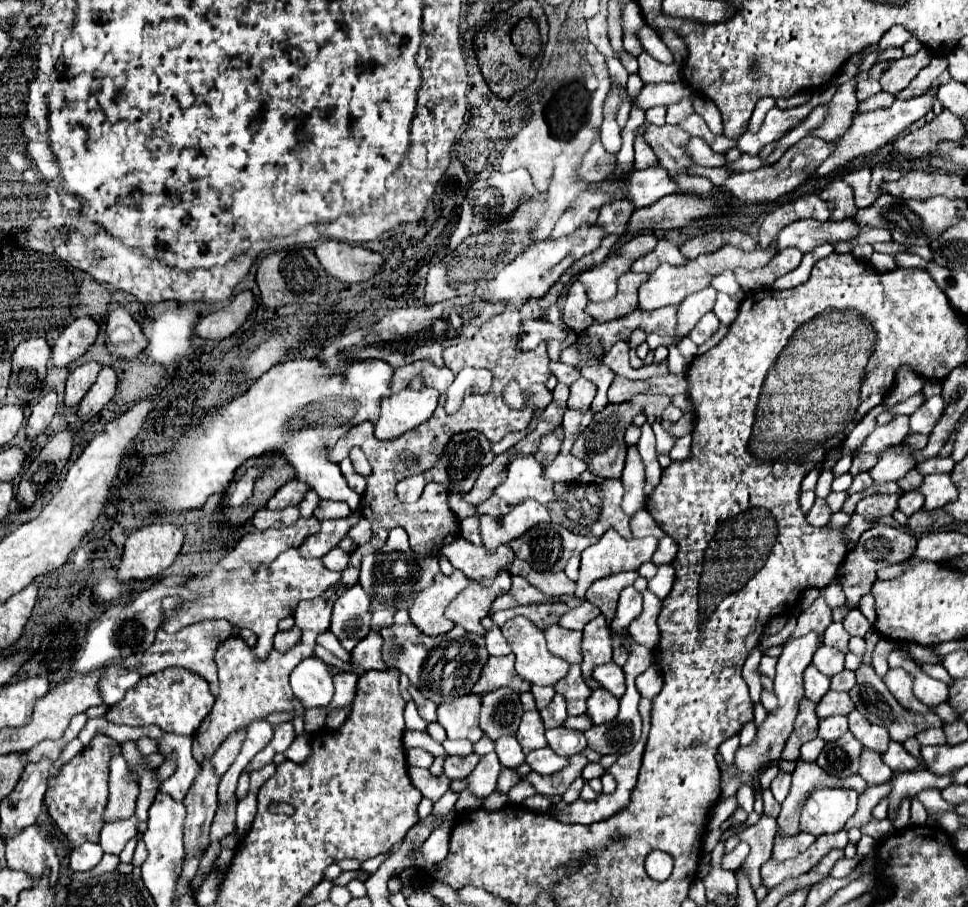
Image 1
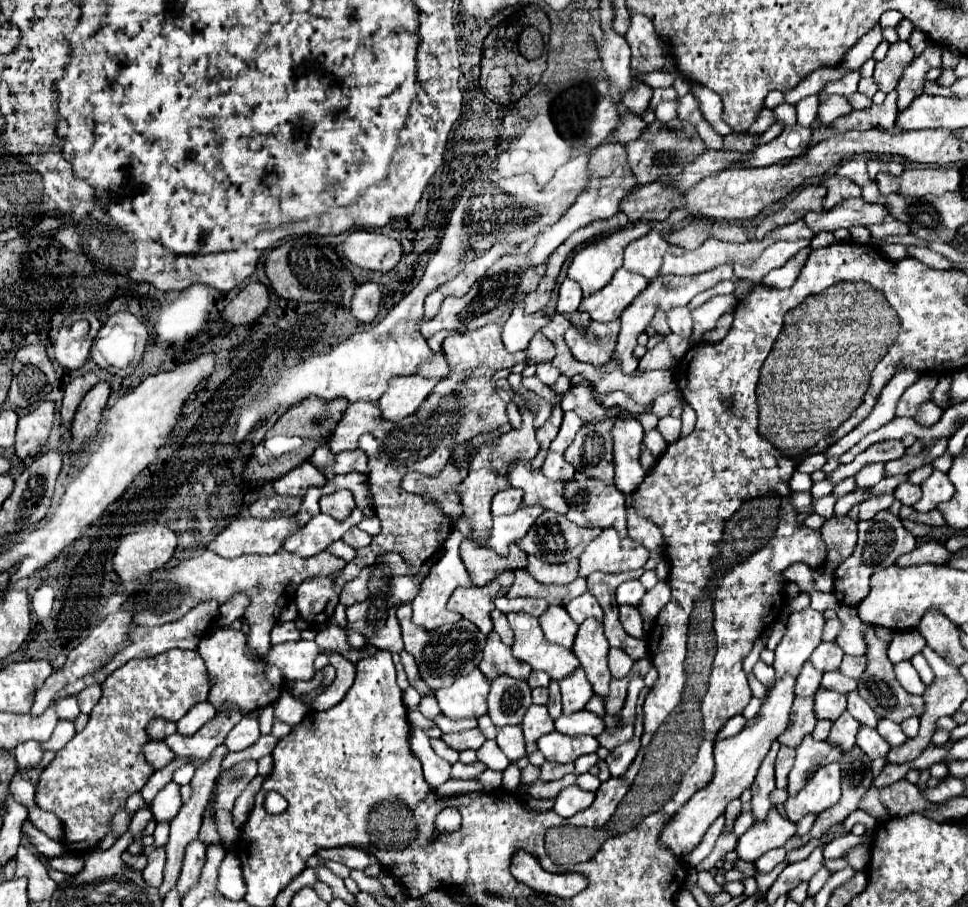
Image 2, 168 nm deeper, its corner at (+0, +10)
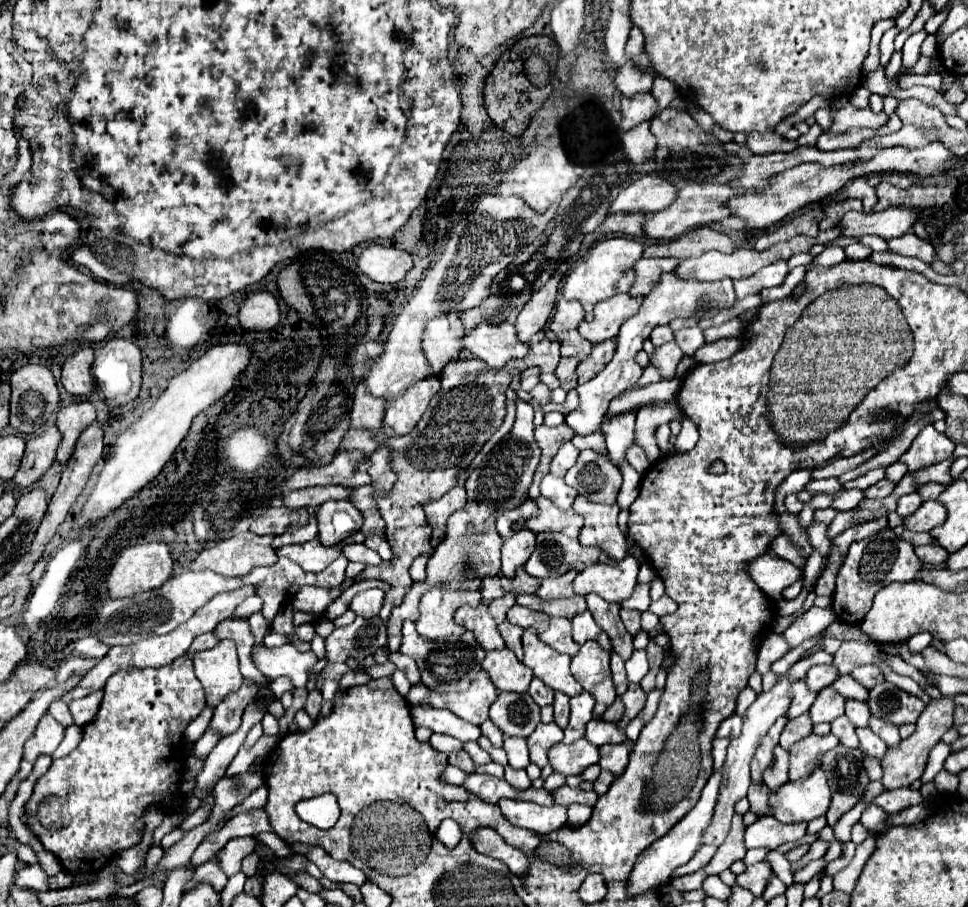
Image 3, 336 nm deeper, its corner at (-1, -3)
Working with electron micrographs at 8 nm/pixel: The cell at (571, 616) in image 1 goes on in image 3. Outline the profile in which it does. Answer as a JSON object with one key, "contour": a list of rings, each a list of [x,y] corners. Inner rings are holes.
{"contour":[[[588,610],[574,616],[572,626],[574,626],[574,640],[578,644],[584,644],[586,640],[596,640],[598,644],[602,644],[602,648],[610,650],[610,640],[606,636],[606,632],[594,622],[594,616]]]}

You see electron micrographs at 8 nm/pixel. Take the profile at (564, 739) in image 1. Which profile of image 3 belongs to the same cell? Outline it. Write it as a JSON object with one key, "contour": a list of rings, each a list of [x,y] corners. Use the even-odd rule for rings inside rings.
{"contour":[[[592,718],[586,726],[586,740],[594,746],[618,744],[618,740],[626,740],[624,730],[618,730],[614,722],[604,722],[602,718]]]}

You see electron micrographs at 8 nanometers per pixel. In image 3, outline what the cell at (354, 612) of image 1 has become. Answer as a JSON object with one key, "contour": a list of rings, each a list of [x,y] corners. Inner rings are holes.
{"contour":[[[370,588],[352,598],[350,610],[362,618],[372,618],[382,608],[382,600],[384,600],[384,592],[380,588]]]}

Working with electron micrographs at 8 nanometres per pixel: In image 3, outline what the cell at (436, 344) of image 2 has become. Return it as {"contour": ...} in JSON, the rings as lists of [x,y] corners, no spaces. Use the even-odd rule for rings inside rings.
{"contour":[[[508,321],[502,324],[484,322],[464,338],[464,349],[494,368],[502,368],[512,358],[526,356],[528,348],[526,342],[518,340],[514,324]]]}

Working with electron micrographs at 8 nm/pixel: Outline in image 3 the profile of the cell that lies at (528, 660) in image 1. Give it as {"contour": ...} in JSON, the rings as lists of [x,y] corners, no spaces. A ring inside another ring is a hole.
{"contour":[[[524,630],[522,644],[524,644],[522,664],[530,668],[534,676],[540,678],[546,686],[550,686],[552,690],[560,690],[566,696],[576,696],[584,690],[570,674],[572,658],[568,654],[558,654],[530,630]]]}

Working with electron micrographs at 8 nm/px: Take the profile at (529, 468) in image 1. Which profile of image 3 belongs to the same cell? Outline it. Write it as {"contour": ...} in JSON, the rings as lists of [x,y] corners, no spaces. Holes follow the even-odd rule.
{"contour":[[[540,496],[534,502],[538,504],[540,514],[530,518],[526,522],[526,528],[530,528],[536,534],[538,532],[562,532],[566,536],[578,536],[578,532],[584,524],[584,518],[578,512],[574,512],[574,508],[560,510],[558,506],[554,506],[544,496]]]}

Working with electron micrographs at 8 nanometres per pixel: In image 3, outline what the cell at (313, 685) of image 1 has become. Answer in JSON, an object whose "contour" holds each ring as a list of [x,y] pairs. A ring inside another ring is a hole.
{"contour":[[[260,644],[254,646],[252,660],[268,680],[284,676],[292,680],[294,688],[304,688],[308,682],[308,670],[316,664],[318,658],[312,650],[298,652],[292,644],[284,644],[274,650],[268,650],[264,644]]]}

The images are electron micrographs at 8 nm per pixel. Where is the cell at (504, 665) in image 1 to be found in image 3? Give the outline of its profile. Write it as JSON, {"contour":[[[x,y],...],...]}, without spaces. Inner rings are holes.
{"contour":[[[508,648],[486,652],[482,668],[488,672],[498,690],[526,692],[534,676],[522,662],[516,660],[514,652],[510,652]]]}

